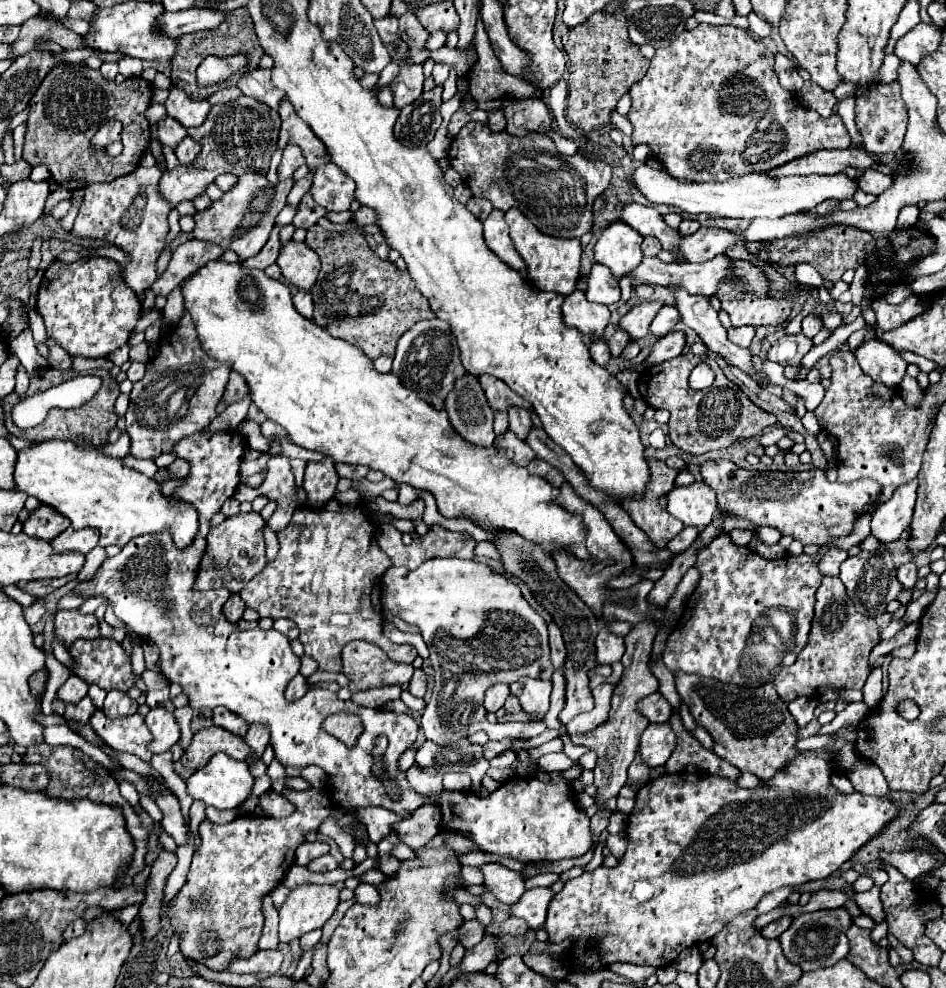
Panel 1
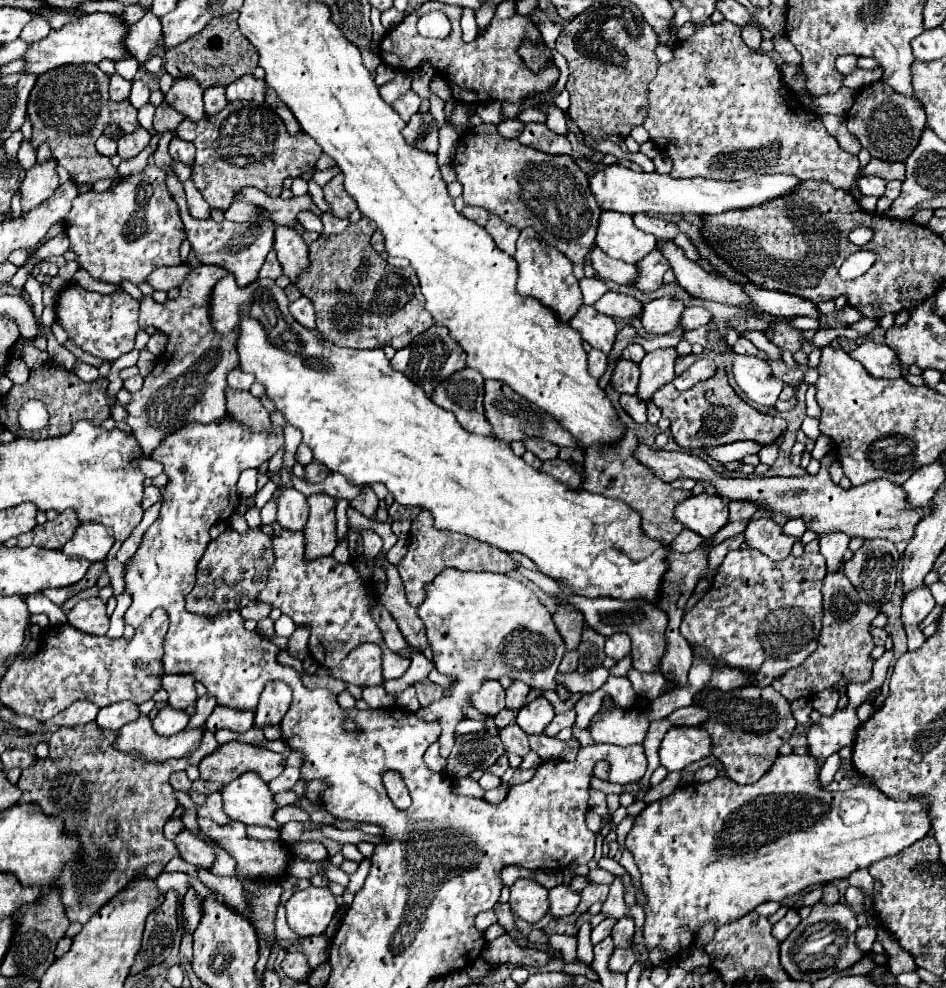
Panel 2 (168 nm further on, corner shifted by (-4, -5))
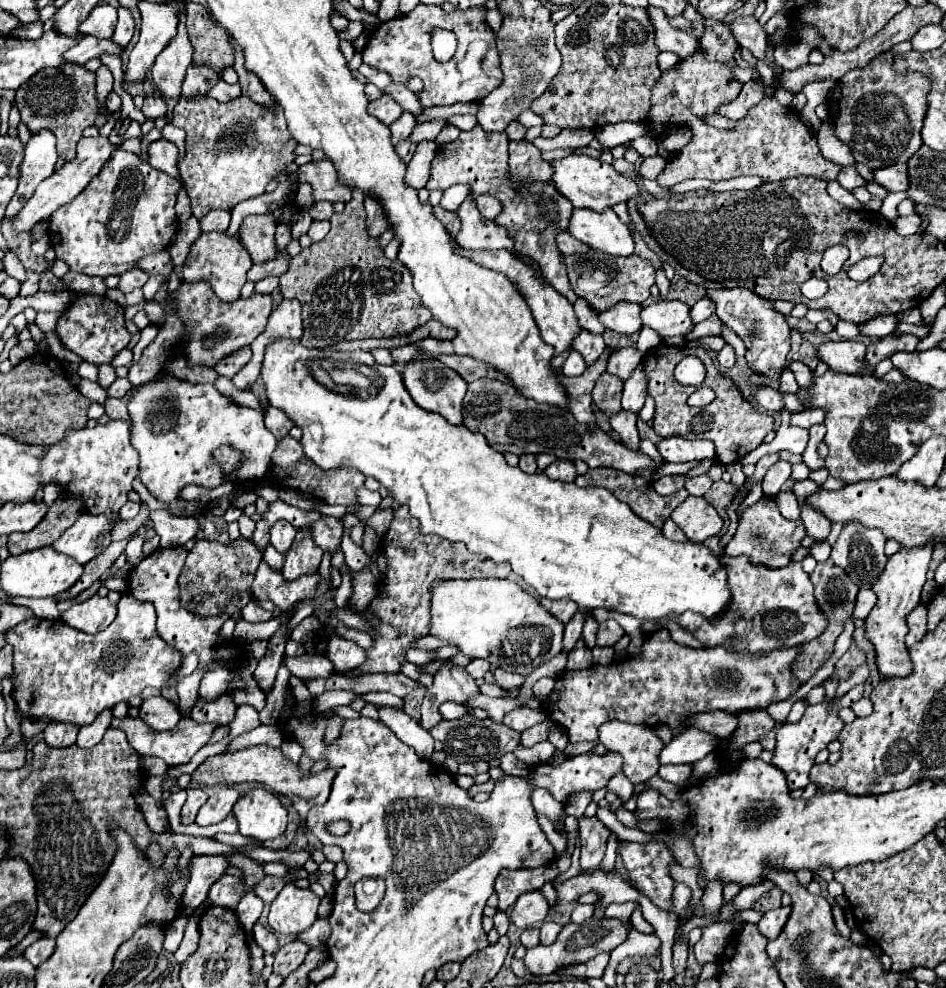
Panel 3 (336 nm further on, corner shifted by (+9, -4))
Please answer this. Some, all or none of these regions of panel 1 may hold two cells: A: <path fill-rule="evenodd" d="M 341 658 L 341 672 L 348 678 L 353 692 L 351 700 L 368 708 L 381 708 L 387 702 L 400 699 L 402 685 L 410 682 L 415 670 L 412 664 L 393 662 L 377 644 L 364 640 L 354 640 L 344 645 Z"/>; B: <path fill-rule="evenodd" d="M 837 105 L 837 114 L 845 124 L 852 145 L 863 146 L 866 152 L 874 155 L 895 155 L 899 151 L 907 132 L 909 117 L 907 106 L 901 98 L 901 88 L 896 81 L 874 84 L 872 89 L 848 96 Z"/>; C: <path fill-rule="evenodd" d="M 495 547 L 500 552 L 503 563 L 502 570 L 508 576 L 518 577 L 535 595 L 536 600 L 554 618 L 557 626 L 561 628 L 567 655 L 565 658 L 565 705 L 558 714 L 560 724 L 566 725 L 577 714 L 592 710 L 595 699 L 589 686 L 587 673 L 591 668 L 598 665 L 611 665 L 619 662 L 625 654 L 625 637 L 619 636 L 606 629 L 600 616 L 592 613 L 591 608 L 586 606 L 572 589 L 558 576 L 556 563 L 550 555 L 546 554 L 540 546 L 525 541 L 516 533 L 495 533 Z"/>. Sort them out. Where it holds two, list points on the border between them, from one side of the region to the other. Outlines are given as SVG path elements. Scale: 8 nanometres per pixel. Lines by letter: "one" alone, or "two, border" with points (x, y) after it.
A: two, border (401, 685), (399, 683), (391, 683), (353, 692)
B: two, border (855, 96), (854, 122), (862, 139), (862, 145)
C: two, border (603, 625), (596, 634), (594, 641), (595, 659), (598, 663)

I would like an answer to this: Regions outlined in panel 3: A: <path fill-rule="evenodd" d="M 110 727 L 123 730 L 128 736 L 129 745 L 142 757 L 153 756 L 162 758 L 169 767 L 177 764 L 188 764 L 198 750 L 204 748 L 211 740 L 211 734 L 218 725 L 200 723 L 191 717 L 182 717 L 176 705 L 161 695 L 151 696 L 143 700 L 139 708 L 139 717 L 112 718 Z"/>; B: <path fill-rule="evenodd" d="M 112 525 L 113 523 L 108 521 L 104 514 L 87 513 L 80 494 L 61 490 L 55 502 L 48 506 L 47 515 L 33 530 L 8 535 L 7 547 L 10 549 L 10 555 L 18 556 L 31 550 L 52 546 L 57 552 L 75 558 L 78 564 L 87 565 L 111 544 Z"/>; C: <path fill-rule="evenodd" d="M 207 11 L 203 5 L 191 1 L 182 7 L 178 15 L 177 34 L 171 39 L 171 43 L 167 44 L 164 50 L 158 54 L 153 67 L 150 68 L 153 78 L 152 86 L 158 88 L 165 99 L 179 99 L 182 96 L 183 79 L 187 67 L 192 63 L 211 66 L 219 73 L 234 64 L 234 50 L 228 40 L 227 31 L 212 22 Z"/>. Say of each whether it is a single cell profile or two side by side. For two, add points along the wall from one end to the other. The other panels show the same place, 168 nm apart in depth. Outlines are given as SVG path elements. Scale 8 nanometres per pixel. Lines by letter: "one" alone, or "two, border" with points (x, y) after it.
A: two, border (181, 716), (176, 724), (164, 731), (153, 730), (138, 717)
B: two, border (85, 512), (68, 528), (52, 545)
C: two, border (185, 6), (185, 29), (188, 40), (192, 45), (192, 62)

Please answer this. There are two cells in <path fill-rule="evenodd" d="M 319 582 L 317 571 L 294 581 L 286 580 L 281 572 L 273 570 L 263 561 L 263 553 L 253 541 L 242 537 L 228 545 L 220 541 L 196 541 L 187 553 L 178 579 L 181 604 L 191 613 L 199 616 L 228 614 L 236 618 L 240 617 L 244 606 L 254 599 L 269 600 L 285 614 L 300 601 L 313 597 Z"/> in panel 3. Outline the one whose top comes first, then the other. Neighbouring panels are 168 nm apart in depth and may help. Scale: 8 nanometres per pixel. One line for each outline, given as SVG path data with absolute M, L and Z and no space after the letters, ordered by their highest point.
M240 537L228 545L220 541L196 541L187 553L178 579L182 606L199 616L228 614L239 618L244 606L254 600L251 586L261 561L263 553L247 538Z
M261 561L251 591L256 601L269 600L285 614L300 601L313 597L319 582L320 574L317 571L288 581L283 578L281 572L273 570L267 562Z

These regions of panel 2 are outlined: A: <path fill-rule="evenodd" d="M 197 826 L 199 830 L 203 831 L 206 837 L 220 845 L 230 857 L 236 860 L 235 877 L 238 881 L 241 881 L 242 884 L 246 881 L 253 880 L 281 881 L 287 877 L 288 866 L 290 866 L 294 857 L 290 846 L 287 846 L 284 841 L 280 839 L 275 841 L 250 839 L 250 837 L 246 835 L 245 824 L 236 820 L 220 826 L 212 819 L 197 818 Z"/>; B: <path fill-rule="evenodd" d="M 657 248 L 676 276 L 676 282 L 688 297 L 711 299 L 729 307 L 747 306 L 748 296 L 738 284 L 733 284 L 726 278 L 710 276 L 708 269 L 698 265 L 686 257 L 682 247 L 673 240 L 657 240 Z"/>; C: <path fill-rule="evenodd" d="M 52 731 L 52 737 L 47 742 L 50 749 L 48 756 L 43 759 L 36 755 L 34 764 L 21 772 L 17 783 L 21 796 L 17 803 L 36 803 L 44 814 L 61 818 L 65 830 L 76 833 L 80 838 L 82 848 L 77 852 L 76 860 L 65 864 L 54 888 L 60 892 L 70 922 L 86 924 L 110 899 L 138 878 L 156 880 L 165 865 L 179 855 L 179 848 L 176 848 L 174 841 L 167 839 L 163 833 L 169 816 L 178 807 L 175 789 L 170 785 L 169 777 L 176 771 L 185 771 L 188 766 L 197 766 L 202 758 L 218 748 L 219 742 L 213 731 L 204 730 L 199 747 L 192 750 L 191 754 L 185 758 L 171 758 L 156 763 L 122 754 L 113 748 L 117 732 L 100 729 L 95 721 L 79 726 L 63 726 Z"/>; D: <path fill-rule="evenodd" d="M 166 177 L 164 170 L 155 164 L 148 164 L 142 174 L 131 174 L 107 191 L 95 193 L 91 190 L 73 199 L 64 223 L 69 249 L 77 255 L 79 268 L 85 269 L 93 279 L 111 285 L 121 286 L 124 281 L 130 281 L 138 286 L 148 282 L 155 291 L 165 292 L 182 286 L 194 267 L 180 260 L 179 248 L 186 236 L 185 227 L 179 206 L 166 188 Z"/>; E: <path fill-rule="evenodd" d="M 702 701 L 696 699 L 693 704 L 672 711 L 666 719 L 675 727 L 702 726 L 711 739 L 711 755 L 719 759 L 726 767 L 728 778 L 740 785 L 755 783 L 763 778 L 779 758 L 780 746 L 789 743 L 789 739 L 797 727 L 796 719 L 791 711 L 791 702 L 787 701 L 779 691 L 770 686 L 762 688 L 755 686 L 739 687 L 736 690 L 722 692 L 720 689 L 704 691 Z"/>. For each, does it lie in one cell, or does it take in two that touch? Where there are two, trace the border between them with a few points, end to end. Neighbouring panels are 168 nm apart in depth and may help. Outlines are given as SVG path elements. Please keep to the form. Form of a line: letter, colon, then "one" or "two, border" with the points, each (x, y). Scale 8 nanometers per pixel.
A: one
B: one
C: one
D: two, border (181, 262), (160, 266), (147, 277), (147, 281)
E: two, border (693, 704), (700, 706), (707, 713), (708, 718), (701, 725)

